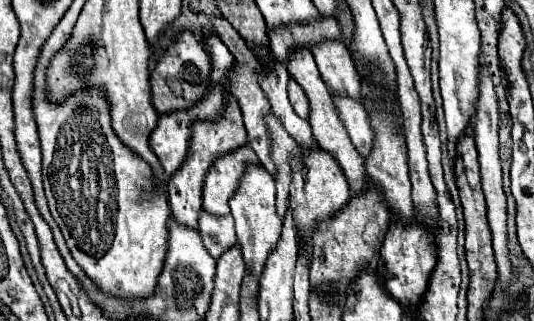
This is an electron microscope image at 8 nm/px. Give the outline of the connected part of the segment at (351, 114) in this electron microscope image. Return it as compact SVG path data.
M335 95L335 103L339 103L343 123L347 127L347 133L349 133L355 149L359 151L361 157L367 159L373 149L375 131L369 123L369 115L367 115L365 107L359 103L351 103L351 99L339 99L339 95Z

